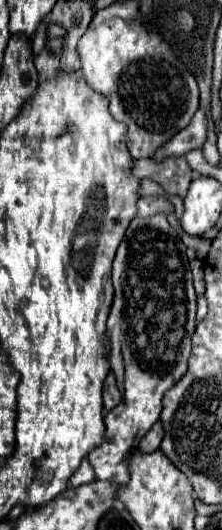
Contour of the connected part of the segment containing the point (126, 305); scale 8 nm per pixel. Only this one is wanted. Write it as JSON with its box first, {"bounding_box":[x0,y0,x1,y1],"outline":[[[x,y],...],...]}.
{"bounding_box":[87,214,195,486],"outline":[[[155,214],[149,218],[135,216],[117,248],[113,260],[113,306],[107,320],[109,338],[109,364],[117,374],[117,384],[123,388],[123,402],[115,406],[105,416],[105,438],[87,458],[95,468],[99,480],[109,480],[115,486],[127,484],[127,466],[119,466],[131,454],[131,450],[141,442],[143,434],[159,420],[163,394],[175,386],[187,372],[187,360],[191,352],[191,338],[195,332],[195,288],[189,268],[189,258],[185,256],[185,246],[177,232],[169,226],[165,214]]]}

